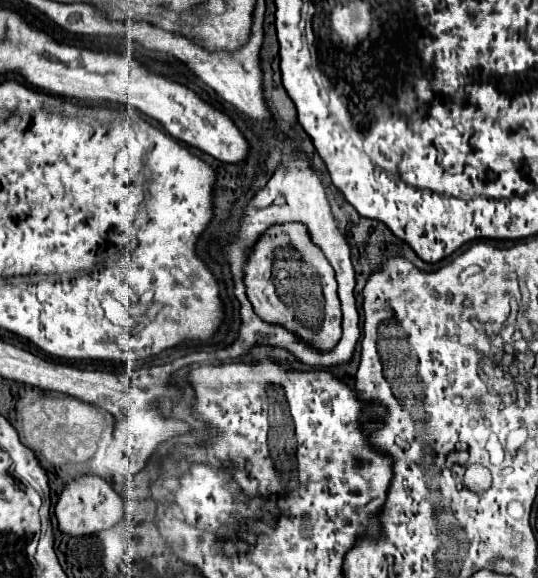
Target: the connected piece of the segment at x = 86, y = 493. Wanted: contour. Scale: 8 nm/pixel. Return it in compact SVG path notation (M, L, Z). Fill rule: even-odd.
M83 474L71 480L69 484L65 484L55 506L55 516L59 522L59 530L63 534L87 536L87 534L97 534L101 530L107 530L119 524L125 516L125 502L105 478L97 474Z

